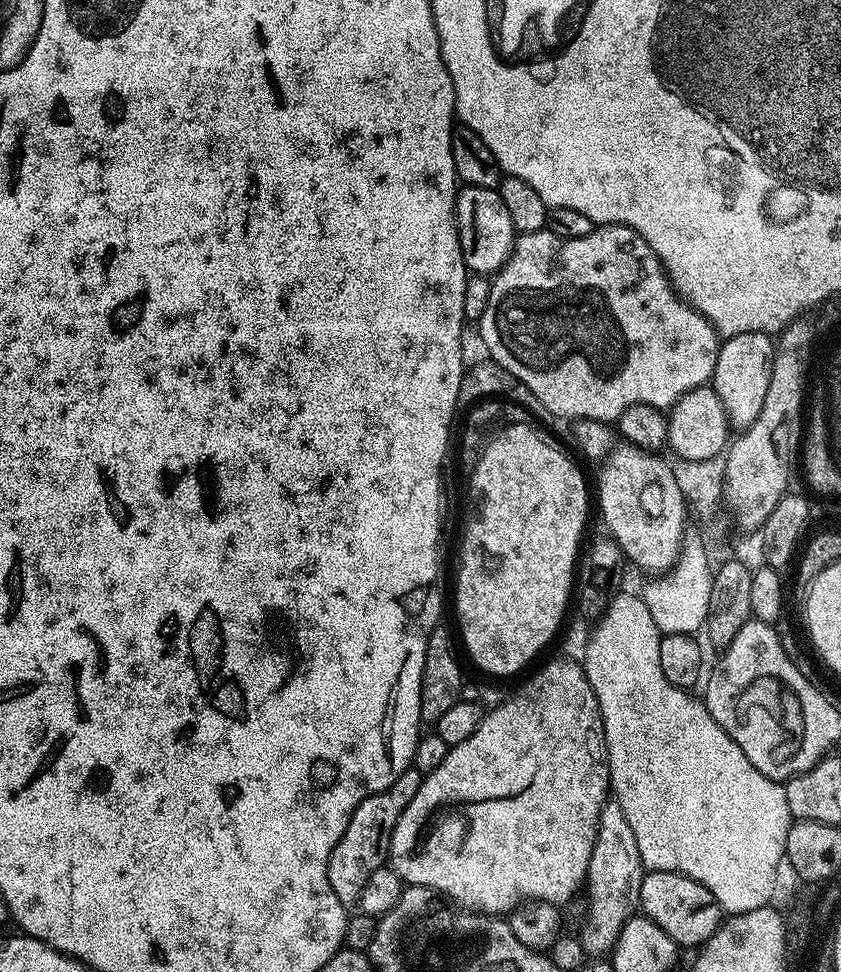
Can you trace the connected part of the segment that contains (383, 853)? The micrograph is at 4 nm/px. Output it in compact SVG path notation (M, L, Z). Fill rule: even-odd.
M410 767L386 790L378 794L370 794L354 811L350 818L350 826L346 826L346 834L334 846L334 850L328 859L328 877L330 887L334 894L338 894L338 902L346 906L359 905L363 898L363 890L371 880L375 871L385 867L392 850L392 835L394 826L398 826L398 818L402 818L402 810L410 802L414 802L414 794L418 794L418 786L422 786L425 773L419 772L417 768Z

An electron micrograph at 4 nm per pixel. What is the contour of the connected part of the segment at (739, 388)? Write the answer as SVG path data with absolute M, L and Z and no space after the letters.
M767 332L734 334L721 343L710 387L718 394L733 429L748 428L758 418L762 402L766 402L766 390L770 387L770 374L775 357L776 346L773 337Z

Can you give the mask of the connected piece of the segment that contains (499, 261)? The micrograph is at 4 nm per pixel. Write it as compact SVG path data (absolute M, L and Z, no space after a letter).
M464 186L456 193L456 229L460 235L462 258L469 273L495 274L508 261L512 245L517 238L517 230L510 222L510 213L502 203L496 188Z

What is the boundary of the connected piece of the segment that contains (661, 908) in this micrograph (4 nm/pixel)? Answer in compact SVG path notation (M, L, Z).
M645 871L639 911L666 930L668 937L681 949L703 946L722 923L722 909L714 894L710 894L706 886L694 882L694 878L677 872Z

